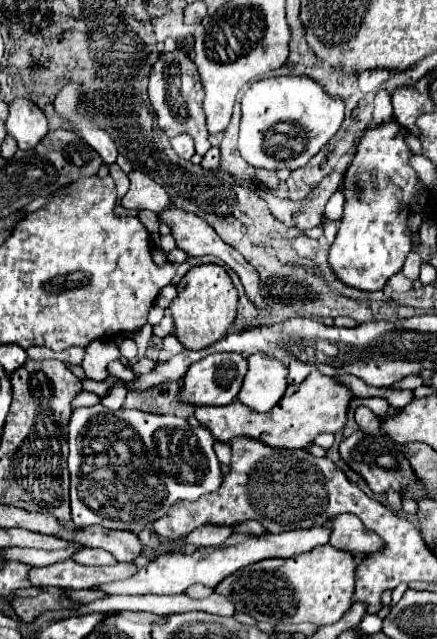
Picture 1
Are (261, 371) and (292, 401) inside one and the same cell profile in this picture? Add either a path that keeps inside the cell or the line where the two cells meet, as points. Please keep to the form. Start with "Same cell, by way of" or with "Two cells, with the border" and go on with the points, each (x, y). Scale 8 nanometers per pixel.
Two cells, with the border (236, 400), (252, 411), (267, 413), (274, 408), (274, 405), (278, 404), (278, 401), (282, 400), (289, 384)

